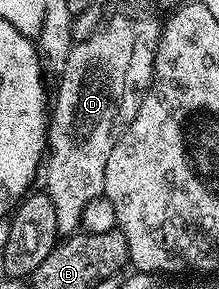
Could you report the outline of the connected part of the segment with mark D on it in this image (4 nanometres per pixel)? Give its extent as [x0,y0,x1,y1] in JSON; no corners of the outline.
[42,17,162,235]

